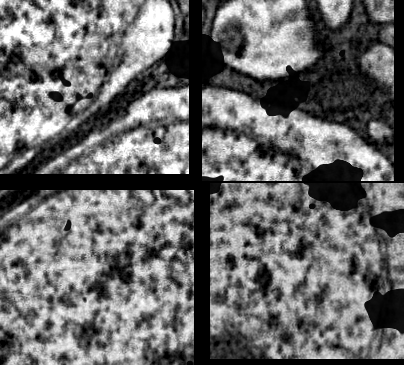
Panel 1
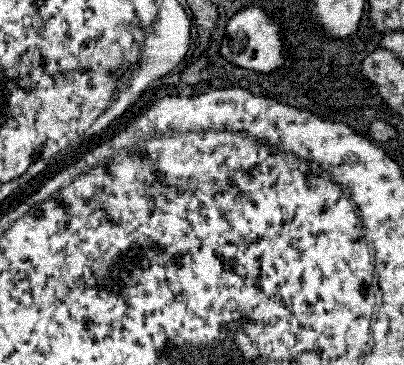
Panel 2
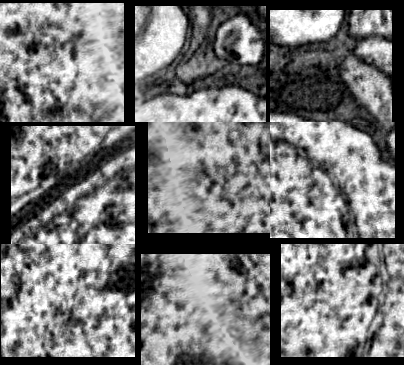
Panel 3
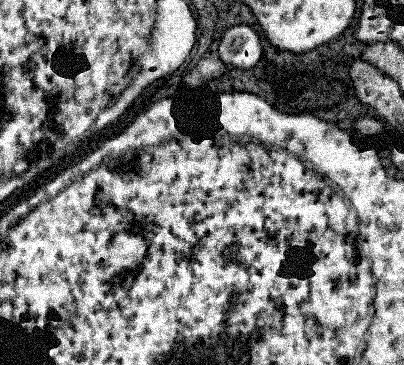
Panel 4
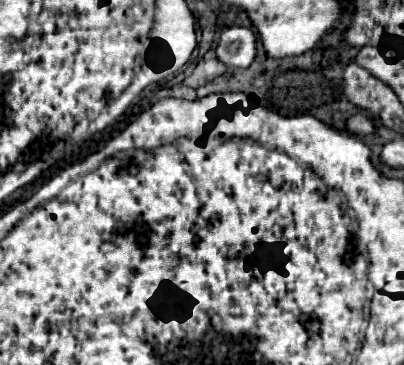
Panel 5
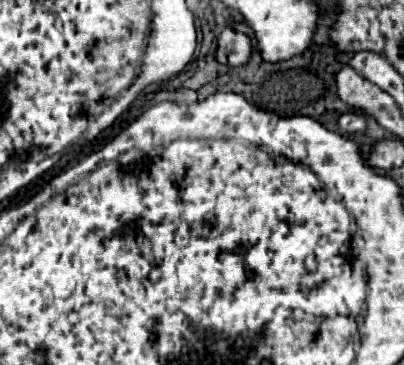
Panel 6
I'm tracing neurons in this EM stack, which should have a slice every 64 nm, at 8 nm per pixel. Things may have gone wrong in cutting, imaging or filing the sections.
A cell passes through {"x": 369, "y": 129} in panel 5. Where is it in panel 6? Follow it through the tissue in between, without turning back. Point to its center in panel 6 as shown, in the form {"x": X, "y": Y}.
{"x": 349, "y": 122}

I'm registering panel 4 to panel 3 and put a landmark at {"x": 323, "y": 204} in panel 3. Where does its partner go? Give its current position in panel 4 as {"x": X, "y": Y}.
{"x": 335, "y": 218}

